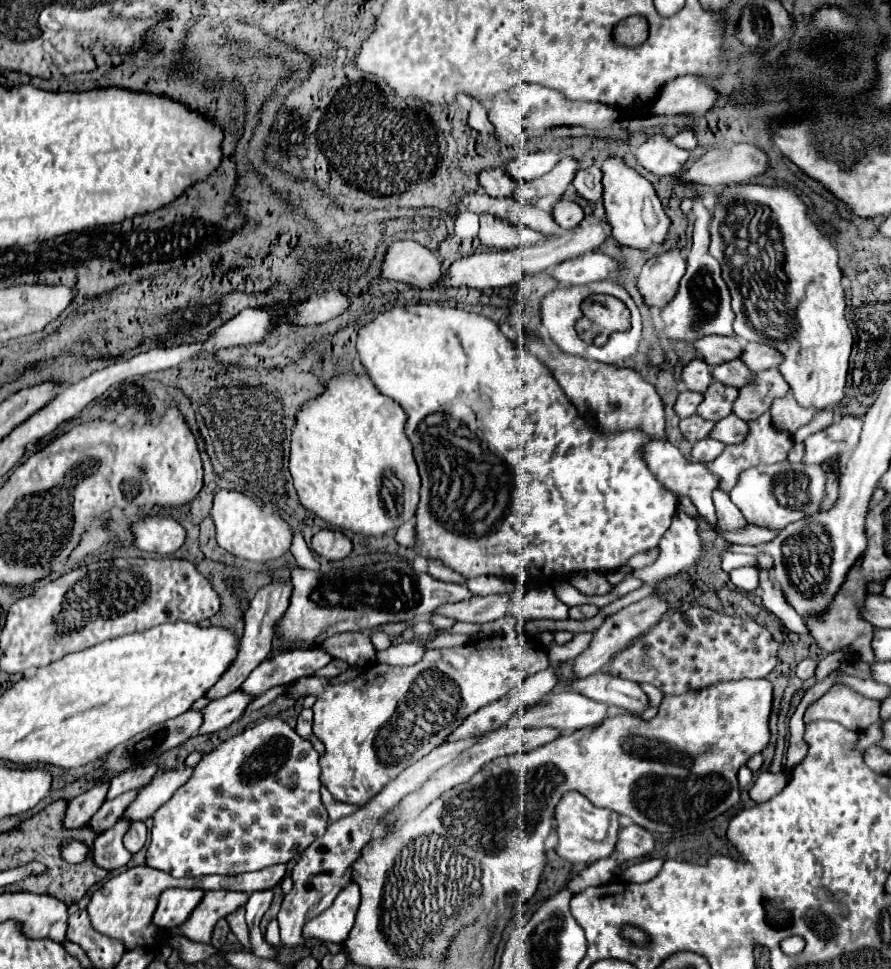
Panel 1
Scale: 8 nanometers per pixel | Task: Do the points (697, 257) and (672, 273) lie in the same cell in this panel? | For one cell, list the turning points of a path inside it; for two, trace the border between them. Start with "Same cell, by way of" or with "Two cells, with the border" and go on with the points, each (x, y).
Two cells, with the border (661, 309), (666, 307), (666, 305), (676, 296), (680, 281), (682, 280), (682, 277), (684, 277), (685, 270), (687, 269), (686, 251)

